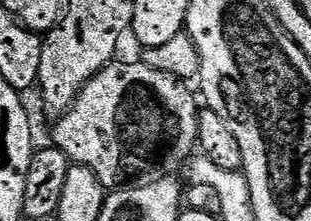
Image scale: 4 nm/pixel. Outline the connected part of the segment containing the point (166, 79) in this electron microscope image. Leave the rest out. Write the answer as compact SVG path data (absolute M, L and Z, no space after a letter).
M111 62L94 75L82 87L73 106L53 125L53 147L59 148L70 159L71 164L88 166L107 190L117 190L127 182L134 182L139 178L173 177L174 171L182 163L185 165L195 155L198 147L200 104L196 96L194 101L194 96L190 93L191 85L177 80L172 74L160 74L160 70L152 70L141 62L118 63Z

